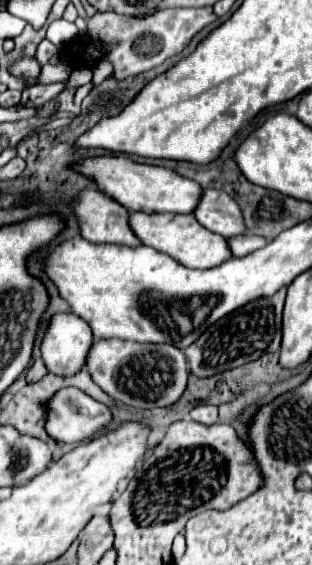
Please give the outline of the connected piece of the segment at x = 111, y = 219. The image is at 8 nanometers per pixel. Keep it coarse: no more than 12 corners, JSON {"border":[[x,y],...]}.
{"border":[[82,191],[74,209],[86,241],[140,247],[126,207]]}

